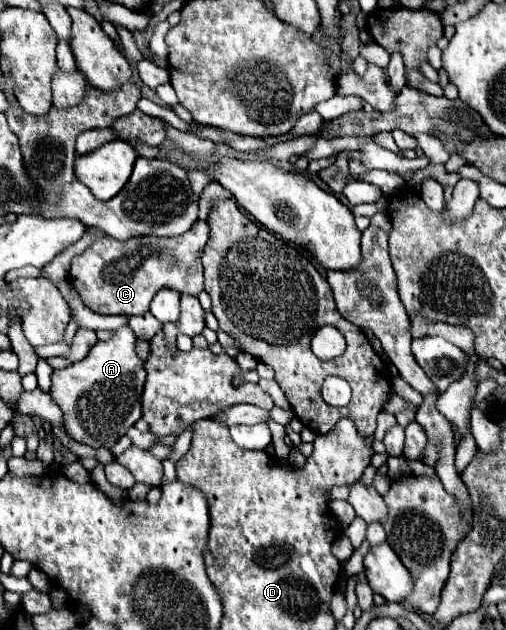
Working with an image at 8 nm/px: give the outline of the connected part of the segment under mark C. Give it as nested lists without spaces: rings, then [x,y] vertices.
[[[196,221],[190,231],[178,237],[136,237],[128,241],[118,241],[114,237],[102,237],[94,241],[84,253],[72,259],[70,267],[70,283],[80,293],[82,303],[92,309],[94,313],[102,315],[144,315],[156,291],[170,287],[178,293],[198,295],[204,289],[204,275],[202,275],[202,249],[208,241],[208,223]]]

